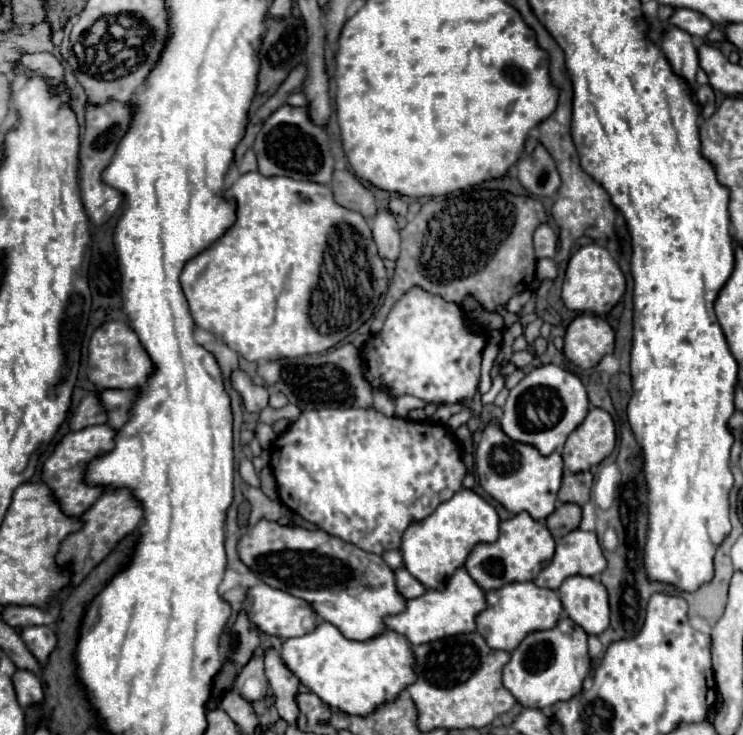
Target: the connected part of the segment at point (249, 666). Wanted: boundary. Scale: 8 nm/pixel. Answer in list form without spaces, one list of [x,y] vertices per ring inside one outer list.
[[[257,648],[255,656],[251,656],[251,660],[237,674],[233,690],[237,690],[245,700],[255,702],[255,700],[265,698],[267,688],[269,684],[263,672],[263,648]]]

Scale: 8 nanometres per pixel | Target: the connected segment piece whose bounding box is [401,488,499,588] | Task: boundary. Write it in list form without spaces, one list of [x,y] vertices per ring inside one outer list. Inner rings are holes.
[[[463,488],[451,500],[437,506],[437,510],[419,524],[411,524],[403,534],[401,554],[405,568],[427,588],[443,588],[443,580],[463,566],[471,548],[499,538],[497,510],[477,496],[473,490]]]

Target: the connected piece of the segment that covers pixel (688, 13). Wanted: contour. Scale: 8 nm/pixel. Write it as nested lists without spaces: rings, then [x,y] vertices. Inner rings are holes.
[[[677,8],[667,22],[671,26],[677,26],[677,28],[689,32],[691,36],[699,36],[699,38],[705,38],[707,32],[713,28],[713,22],[707,20],[707,16],[703,16],[701,12],[689,10],[689,8]]]

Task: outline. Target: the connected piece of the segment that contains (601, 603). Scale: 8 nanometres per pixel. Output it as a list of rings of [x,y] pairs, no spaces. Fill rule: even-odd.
[[[569,576],[559,598],[573,622],[585,628],[587,634],[601,634],[609,626],[609,600],[605,586],[589,576]]]

